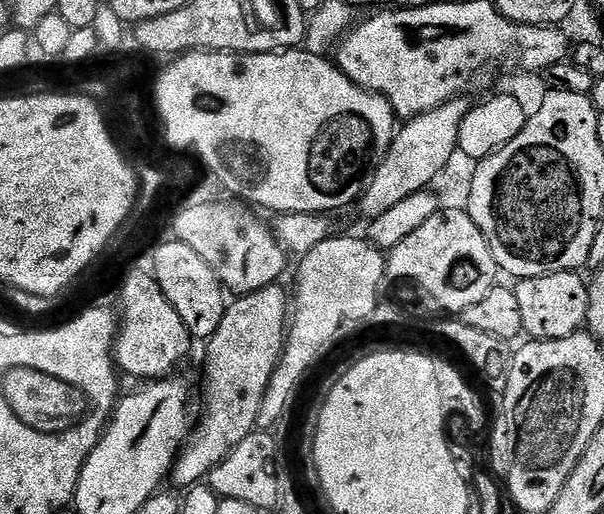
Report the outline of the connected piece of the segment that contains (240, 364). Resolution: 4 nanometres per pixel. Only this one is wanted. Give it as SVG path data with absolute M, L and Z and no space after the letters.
M278 283L271 284L268 288L262 288L256 292L250 292L247 296L232 299L224 307L221 326L206 341L207 365L203 368L203 417L198 417L193 431L187 437L178 456L175 457L173 480L180 484L180 489L186 490L193 484L206 481L211 471L228 456L230 452L250 432L256 431L261 414L261 402L265 402L265 394L269 382L279 365L279 359L283 357L283 346L287 343L289 331L289 292L279 288Z

